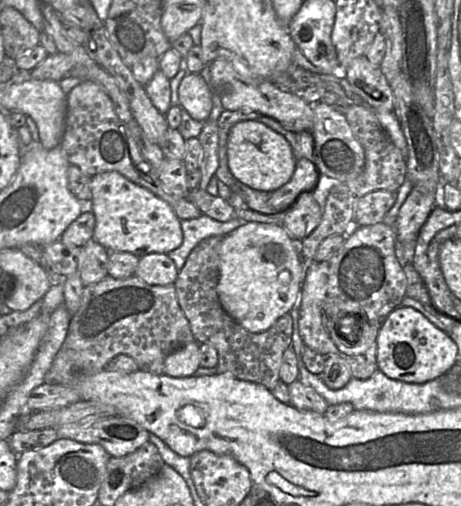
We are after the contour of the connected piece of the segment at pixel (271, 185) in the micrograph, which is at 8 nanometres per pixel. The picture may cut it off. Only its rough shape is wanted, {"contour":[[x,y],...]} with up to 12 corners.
{"contour":[[256,120],[229,131],[232,175],[258,191],[292,177],[284,136]]}

